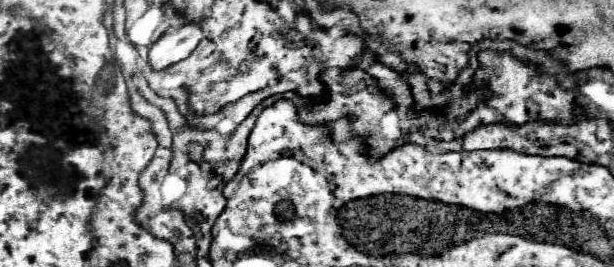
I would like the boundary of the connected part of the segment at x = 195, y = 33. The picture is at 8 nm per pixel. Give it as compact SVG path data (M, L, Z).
M185 23L179 29L165 31L149 51L149 63L153 69L165 69L185 59L201 41L203 31L197 23Z

